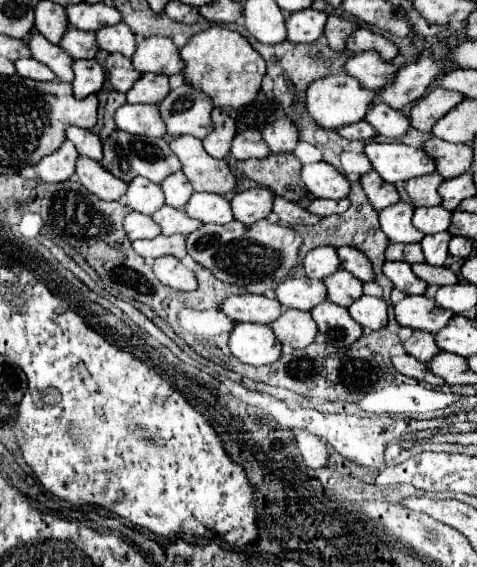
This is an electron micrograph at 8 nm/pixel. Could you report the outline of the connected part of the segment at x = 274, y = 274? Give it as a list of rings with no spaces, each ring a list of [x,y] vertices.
[[[267,219],[253,225],[243,225],[239,221],[231,221],[227,225],[205,223],[201,229],[193,231],[187,237],[187,253],[193,257],[193,261],[207,267],[217,279],[225,283],[243,285],[263,279],[283,279],[295,267],[299,247],[301,235],[297,231],[279,223],[269,223]]]

